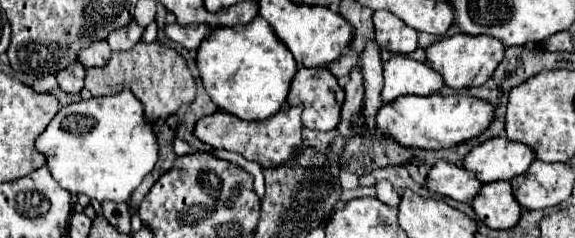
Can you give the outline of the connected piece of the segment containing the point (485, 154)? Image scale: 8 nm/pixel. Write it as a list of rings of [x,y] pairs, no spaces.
[[[492,137],[464,157],[464,169],[472,171],[480,183],[500,179],[510,181],[512,177],[524,173],[534,159],[536,153],[528,145],[520,145],[508,137]]]

